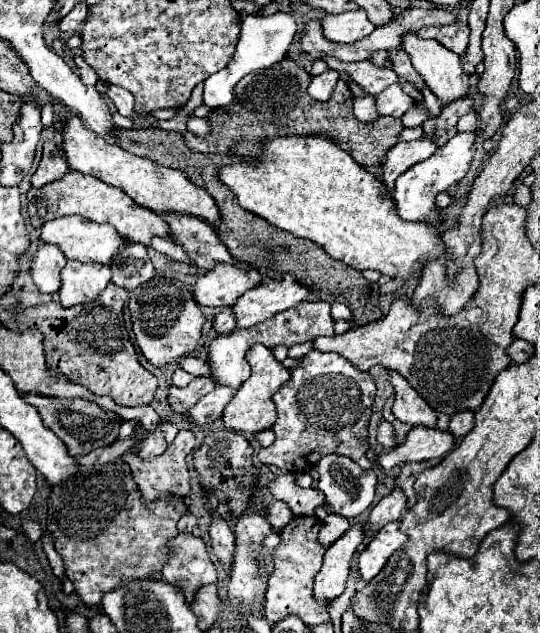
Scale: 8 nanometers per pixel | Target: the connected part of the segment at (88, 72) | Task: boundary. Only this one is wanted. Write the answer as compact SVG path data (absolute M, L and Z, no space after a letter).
M75 56L74 62L79 69L79 75L81 75L83 83L87 83L87 85L95 85L95 83L99 81L99 75L95 73L95 69L87 65L82 56Z

